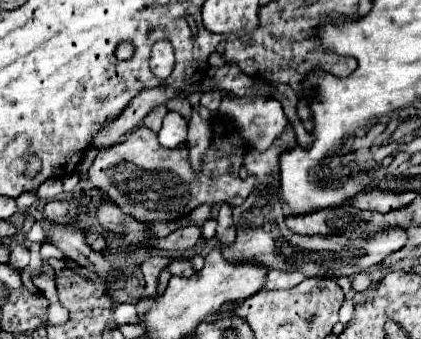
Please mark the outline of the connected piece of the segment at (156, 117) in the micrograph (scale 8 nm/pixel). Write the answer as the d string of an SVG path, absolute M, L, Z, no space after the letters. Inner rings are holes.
M159 105L159 107L155 107L153 111L149 111L147 113L147 117L143 119L143 125L147 127L147 129L151 129L151 131L159 131L161 129L161 121L163 121L163 117L167 115L167 107L165 105Z

